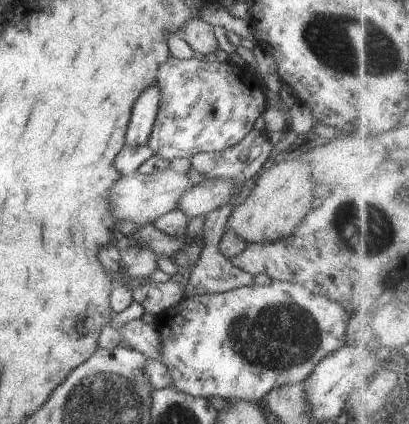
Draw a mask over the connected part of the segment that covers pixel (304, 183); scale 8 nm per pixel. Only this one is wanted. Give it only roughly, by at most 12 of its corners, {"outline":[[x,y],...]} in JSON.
{"outline":[[310,165],[266,169],[227,229],[250,243],[292,237],[311,211]]}

